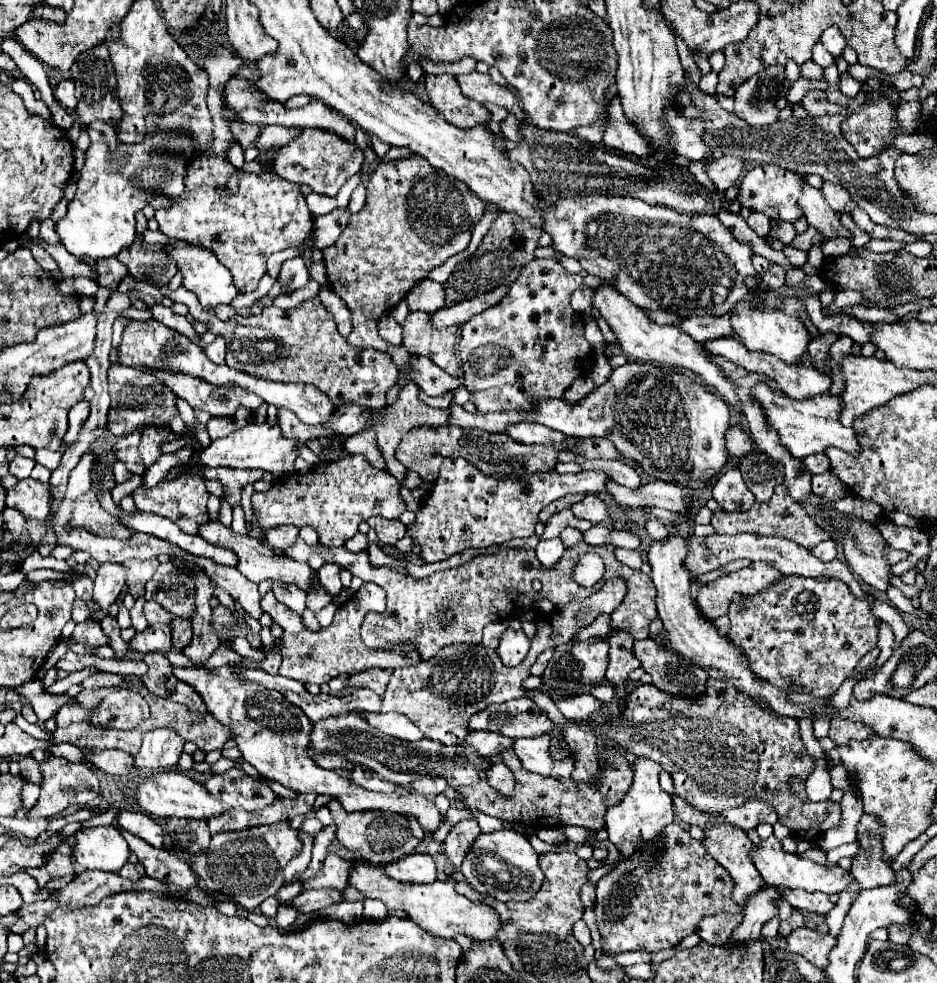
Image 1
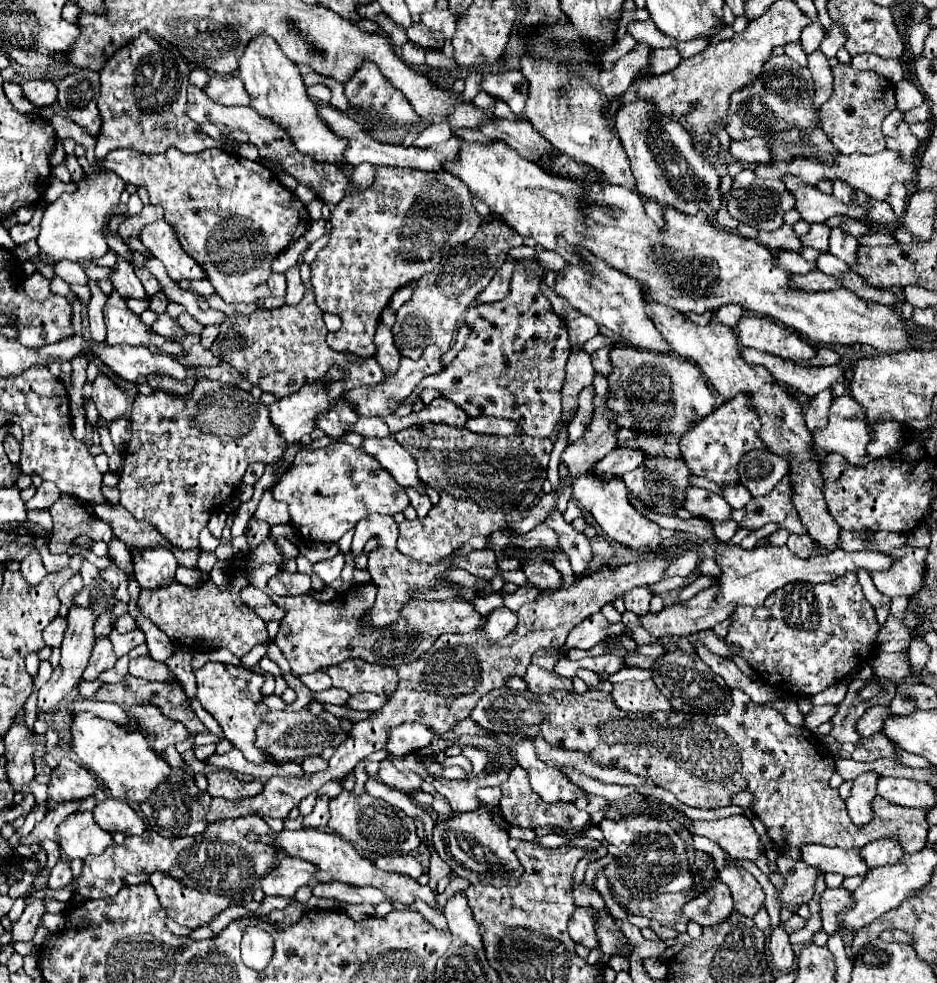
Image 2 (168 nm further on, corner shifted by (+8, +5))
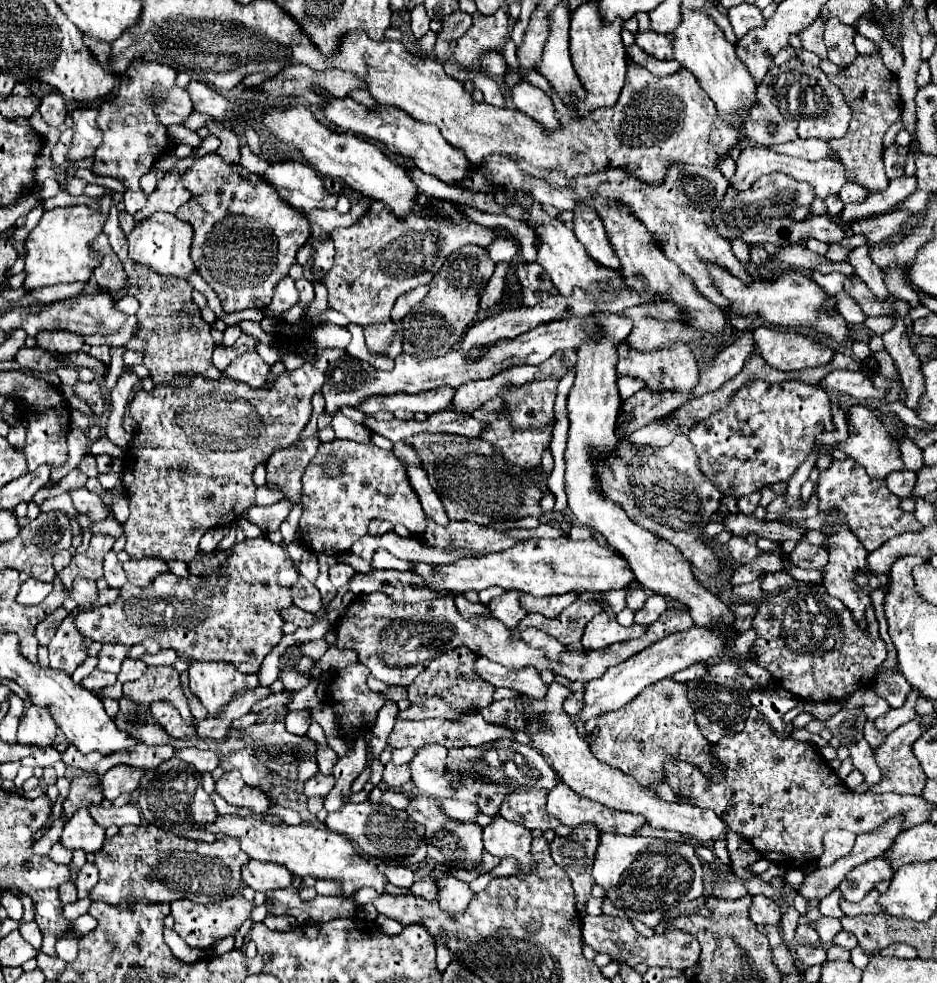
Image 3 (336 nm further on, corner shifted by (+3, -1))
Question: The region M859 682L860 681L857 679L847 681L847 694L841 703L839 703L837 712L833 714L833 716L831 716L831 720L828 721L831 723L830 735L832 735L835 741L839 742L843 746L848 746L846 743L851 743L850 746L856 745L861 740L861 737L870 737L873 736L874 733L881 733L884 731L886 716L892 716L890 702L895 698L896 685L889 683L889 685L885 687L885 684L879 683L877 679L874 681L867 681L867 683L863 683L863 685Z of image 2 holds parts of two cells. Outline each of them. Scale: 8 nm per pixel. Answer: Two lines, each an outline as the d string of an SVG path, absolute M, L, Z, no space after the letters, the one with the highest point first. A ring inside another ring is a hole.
M857 679L847 681L847 694L839 703L837 712L828 721L831 723L830 735L843 746L848 746L846 743L853 746L861 740L856 725L865 710L876 705L890 705L896 695L896 685L893 683L885 687L877 679L863 685L859 682Z
M890 705L869 707L862 717L858 718L857 732L861 737L870 737L874 733L881 733L884 731L886 716L892 716Z

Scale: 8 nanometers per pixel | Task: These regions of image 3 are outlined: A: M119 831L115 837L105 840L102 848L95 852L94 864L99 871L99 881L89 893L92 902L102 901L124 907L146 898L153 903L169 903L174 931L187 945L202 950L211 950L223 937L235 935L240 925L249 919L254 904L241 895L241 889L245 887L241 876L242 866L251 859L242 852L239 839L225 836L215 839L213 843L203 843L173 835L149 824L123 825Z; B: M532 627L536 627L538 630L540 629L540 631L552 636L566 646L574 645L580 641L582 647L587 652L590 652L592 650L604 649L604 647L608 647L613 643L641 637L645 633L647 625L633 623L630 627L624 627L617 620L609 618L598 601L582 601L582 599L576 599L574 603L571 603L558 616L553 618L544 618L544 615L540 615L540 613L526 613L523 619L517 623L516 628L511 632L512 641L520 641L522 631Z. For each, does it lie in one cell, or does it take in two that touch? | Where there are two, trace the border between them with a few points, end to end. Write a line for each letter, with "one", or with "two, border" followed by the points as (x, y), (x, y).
A: two, border (240, 895), (208, 903), (176, 898), (169, 904)
B: two, border (603, 610), (585, 625), (580, 641)

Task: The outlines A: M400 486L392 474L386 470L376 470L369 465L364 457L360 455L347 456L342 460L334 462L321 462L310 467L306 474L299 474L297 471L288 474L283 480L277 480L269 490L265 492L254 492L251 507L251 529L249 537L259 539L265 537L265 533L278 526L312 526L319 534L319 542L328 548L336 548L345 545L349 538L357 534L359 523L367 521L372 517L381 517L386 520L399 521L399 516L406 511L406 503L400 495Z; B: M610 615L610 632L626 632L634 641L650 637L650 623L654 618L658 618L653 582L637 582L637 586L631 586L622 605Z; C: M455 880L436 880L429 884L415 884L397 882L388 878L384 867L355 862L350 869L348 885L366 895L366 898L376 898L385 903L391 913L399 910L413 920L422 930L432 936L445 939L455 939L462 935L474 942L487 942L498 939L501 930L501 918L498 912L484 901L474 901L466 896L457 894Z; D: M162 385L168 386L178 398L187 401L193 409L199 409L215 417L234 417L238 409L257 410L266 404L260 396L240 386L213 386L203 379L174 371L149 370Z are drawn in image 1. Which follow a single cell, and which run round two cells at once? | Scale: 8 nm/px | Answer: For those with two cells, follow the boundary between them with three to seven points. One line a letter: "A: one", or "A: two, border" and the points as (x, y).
A: one
B: one
C: one
D: one

